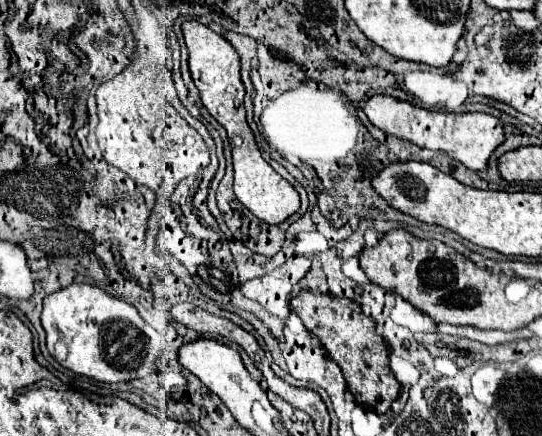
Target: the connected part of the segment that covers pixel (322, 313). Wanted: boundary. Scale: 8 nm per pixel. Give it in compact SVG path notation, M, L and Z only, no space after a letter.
M300 291L292 301L290 309L302 319L304 327L316 335L330 359L336 361L344 373L346 385L354 395L356 403L364 409L384 415L390 411L394 399L400 395L400 383L390 371L390 351L384 339L376 333L374 321L366 317L358 303L350 299L338 299L332 295Z

